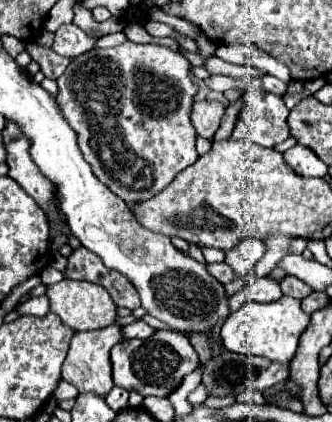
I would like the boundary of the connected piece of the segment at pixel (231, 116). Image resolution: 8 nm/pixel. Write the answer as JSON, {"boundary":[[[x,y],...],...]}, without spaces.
{"boundary":[[[238,102],[238,104],[236,104],[234,107],[233,105],[230,106],[229,111],[228,108],[226,109],[220,127],[213,137],[214,142],[226,139],[232,134],[239,114],[238,111],[240,110],[241,106],[242,102]]]}

